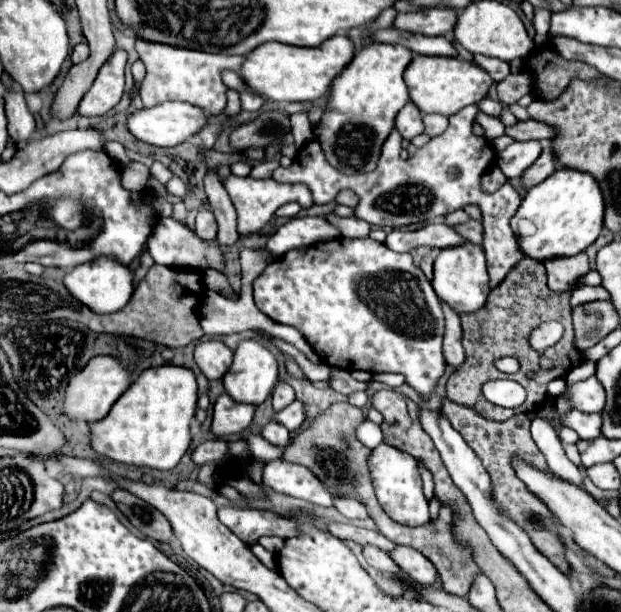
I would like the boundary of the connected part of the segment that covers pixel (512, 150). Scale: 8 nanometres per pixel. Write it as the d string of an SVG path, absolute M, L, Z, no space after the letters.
M516 141L498 153L496 163L508 179L514 179L514 177L520 177L530 167L530 163L538 159L540 151L542 151L540 141L526 141L526 143Z

